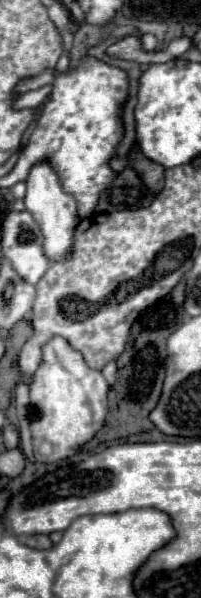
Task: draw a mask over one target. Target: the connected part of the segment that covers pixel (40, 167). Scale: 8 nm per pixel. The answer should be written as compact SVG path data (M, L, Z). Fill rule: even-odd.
M39 161L31 167L29 177L25 181L27 185L27 193L25 193L25 207L27 211L35 217L35 221L39 223L43 235L45 235L45 253L49 259L63 259L65 253L71 249L71 237L73 237L73 229L77 225L77 203L75 197L67 191L63 191L61 187L61 179L57 175L57 171L51 167L51 163Z

